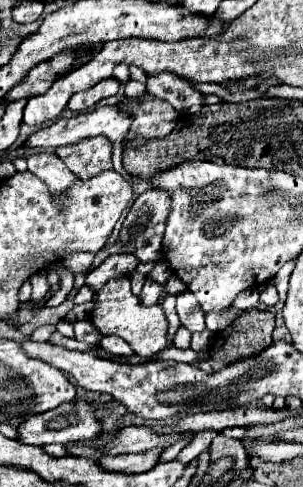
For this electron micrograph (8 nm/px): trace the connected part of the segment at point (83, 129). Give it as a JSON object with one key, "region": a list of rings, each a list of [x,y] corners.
{"region":[[[99,106],[93,112],[81,112],[81,114],[75,114],[71,118],[59,118],[55,124],[51,124],[47,128],[41,128],[35,134],[31,134],[25,144],[31,146],[31,148],[47,150],[47,148],[59,148],[59,146],[75,144],[75,142],[91,138],[91,136],[107,136],[113,142],[113,167],[127,178],[130,175],[123,168],[122,152],[123,140],[125,140],[127,132],[129,132],[131,122],[133,122],[133,116],[131,116],[131,112],[127,108],[121,108],[121,106]]]}

